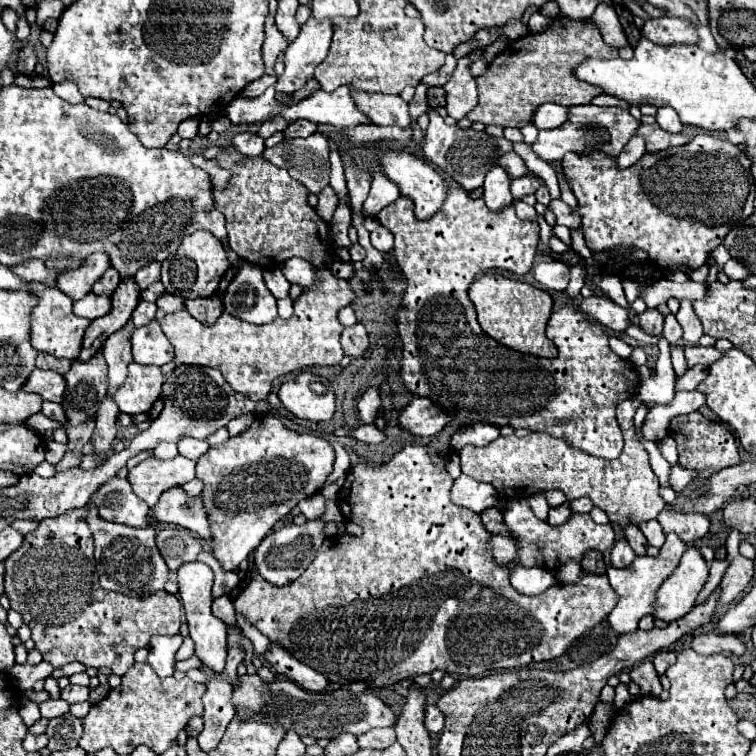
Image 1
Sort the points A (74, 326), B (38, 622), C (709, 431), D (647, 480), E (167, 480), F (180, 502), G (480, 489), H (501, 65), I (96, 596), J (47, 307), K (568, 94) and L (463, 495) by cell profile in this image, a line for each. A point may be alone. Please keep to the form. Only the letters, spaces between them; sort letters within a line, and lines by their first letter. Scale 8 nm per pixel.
A J
B I
C
D
E
F
G L
H K

